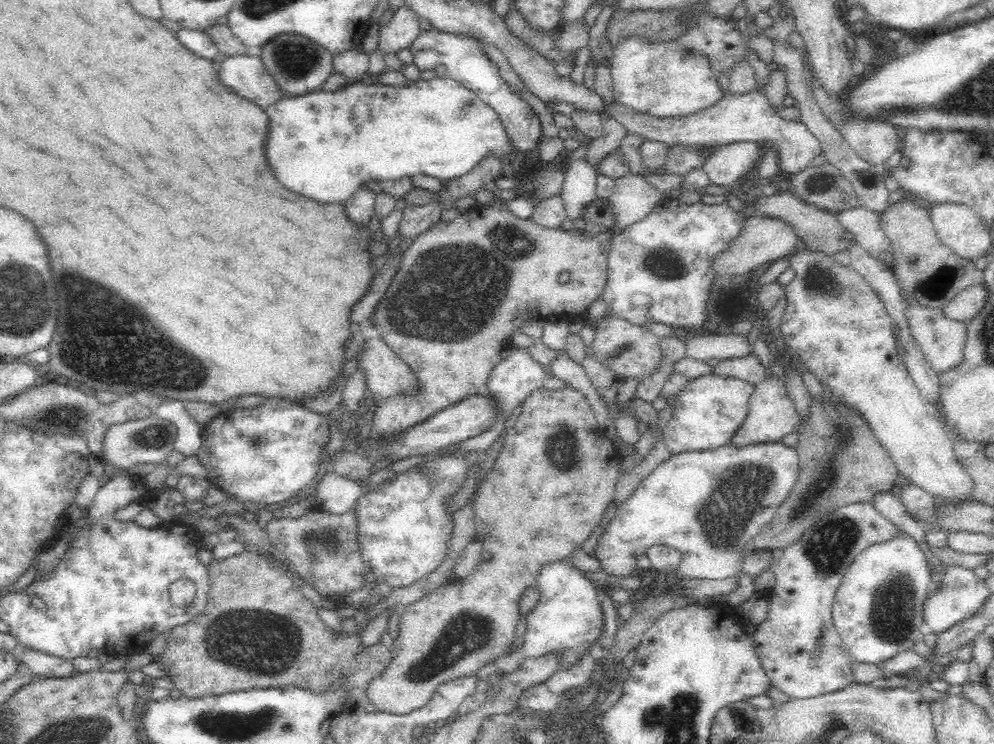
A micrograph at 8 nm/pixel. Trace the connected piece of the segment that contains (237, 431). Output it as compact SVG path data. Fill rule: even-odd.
M264 397L264 402L254 408L233 408L216 414L202 427L201 448L198 455L210 483L242 502L256 502L256 504L278 504L290 500L292 496L296 496L306 488L318 476L322 454L332 440L330 413L312 410L310 406L304 406L300 401L290 400L288 397Z

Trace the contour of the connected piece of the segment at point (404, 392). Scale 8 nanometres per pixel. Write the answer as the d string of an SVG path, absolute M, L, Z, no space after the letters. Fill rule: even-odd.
M382 338L368 340L360 365L368 369L368 388L383 400L390 396L422 396L424 381Z

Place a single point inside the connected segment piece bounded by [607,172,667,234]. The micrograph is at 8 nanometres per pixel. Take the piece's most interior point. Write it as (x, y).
(633, 198)

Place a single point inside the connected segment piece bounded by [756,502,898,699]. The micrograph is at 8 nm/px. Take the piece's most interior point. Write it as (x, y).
(799, 645)

